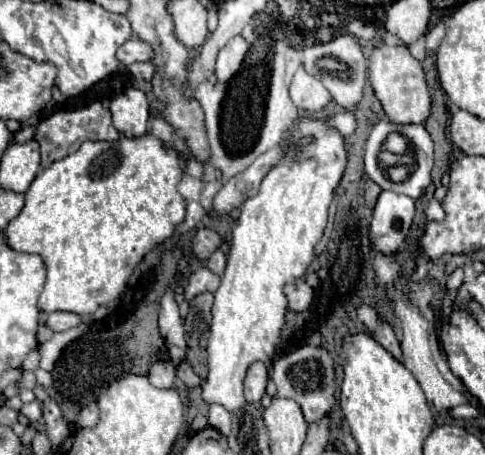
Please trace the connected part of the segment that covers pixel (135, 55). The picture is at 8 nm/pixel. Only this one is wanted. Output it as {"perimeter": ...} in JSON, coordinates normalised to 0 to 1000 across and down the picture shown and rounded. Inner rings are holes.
{"perimeter":[[[268,86],[243,112],[243,134],[252,134],[252,143],[268,143],[276,134],[313,134],[313,130],[318,130],[318,108],[289,86]]]}

